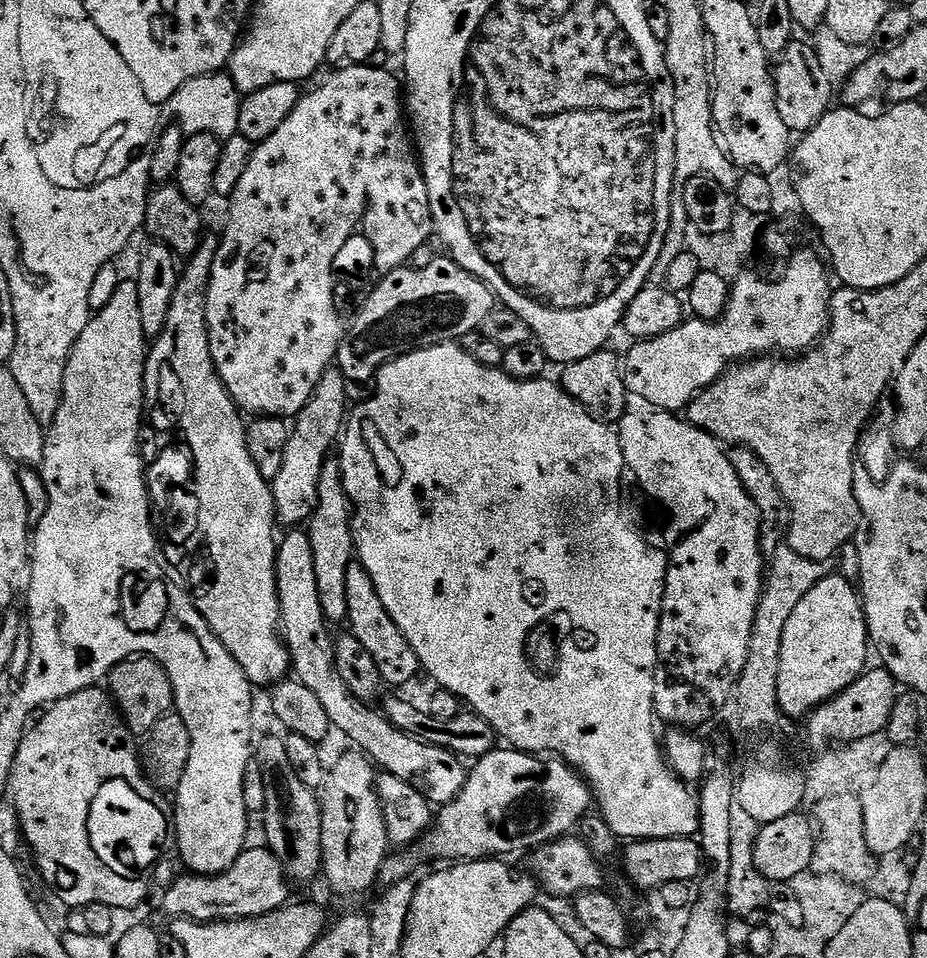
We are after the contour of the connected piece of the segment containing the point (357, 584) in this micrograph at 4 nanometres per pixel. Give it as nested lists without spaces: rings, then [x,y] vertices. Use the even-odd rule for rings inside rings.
[[[353,562],[349,566],[346,574],[346,606],[348,607],[348,618],[346,621],[351,635],[356,637],[366,650],[370,650],[370,655],[374,657],[374,666],[378,666],[380,679],[385,685],[388,684],[408,684],[415,678],[416,672],[421,671],[420,660],[414,654],[410,642],[398,630],[394,618],[382,606],[382,598],[378,598],[378,590],[374,590],[374,582],[370,574],[366,574],[364,565]]]

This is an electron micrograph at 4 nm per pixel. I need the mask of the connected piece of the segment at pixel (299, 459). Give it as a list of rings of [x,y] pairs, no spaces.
[[[339,367],[327,368],[322,374],[322,378],[318,382],[310,402],[306,402],[304,409],[294,417],[294,423],[291,425],[288,441],[282,454],[282,470],[278,470],[278,478],[271,481],[272,493],[276,499],[276,519],[281,525],[307,525],[316,513],[316,508],[319,506],[319,475],[322,474],[322,468],[328,456],[326,454],[331,448],[333,451],[334,445],[341,439],[342,429],[346,424],[346,413],[350,408],[350,403],[348,404],[348,388],[350,388],[349,381],[344,379],[344,373],[340,371]]]

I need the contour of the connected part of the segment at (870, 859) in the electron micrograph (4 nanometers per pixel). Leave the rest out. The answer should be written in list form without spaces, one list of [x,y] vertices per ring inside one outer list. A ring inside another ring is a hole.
[[[831,794],[824,801],[817,803],[814,810],[816,810],[814,820],[818,827],[816,845],[812,854],[812,868],[817,873],[841,876],[854,885],[863,885],[863,880],[871,881],[878,871],[878,860],[873,856],[866,842],[860,796]]]

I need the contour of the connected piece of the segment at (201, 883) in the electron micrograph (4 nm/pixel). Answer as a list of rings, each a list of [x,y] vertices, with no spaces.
[[[245,847],[244,853],[225,872],[215,876],[184,874],[163,893],[164,908],[175,918],[193,922],[245,920],[247,916],[264,916],[289,903],[290,877],[280,860],[267,847]]]

